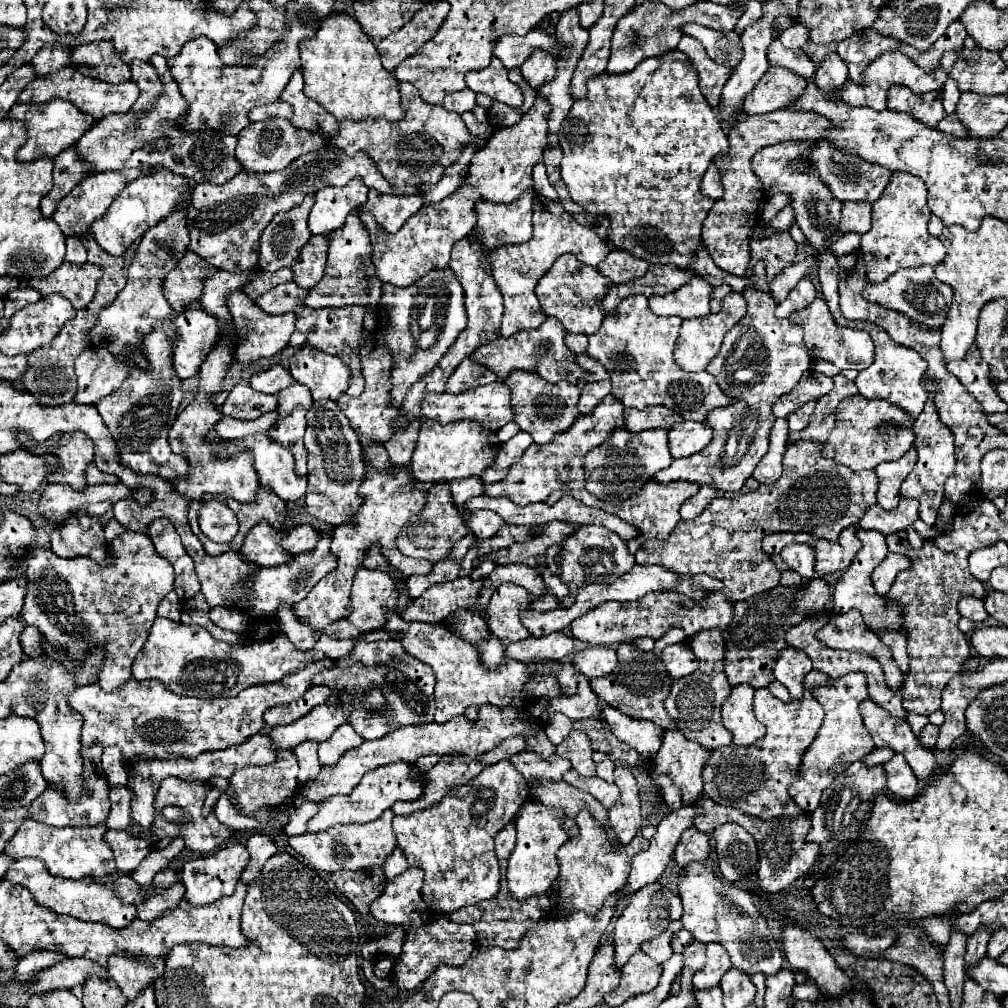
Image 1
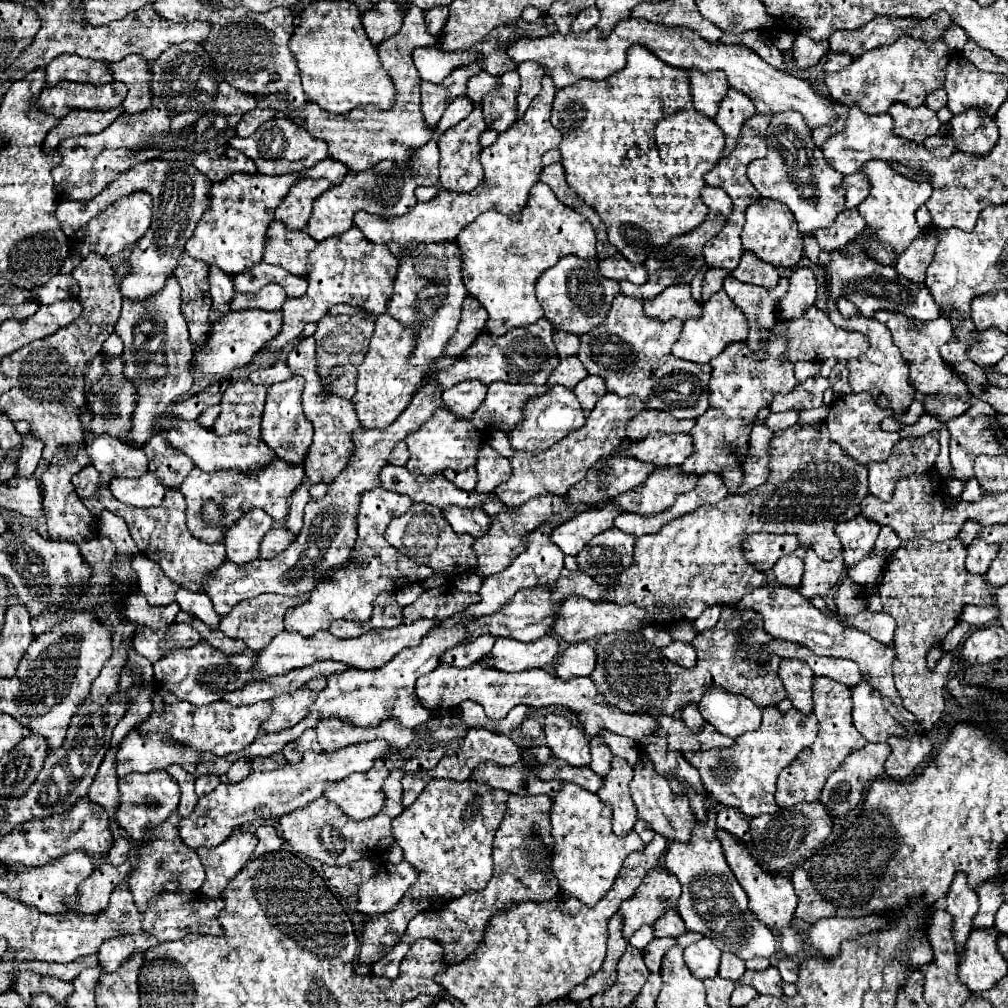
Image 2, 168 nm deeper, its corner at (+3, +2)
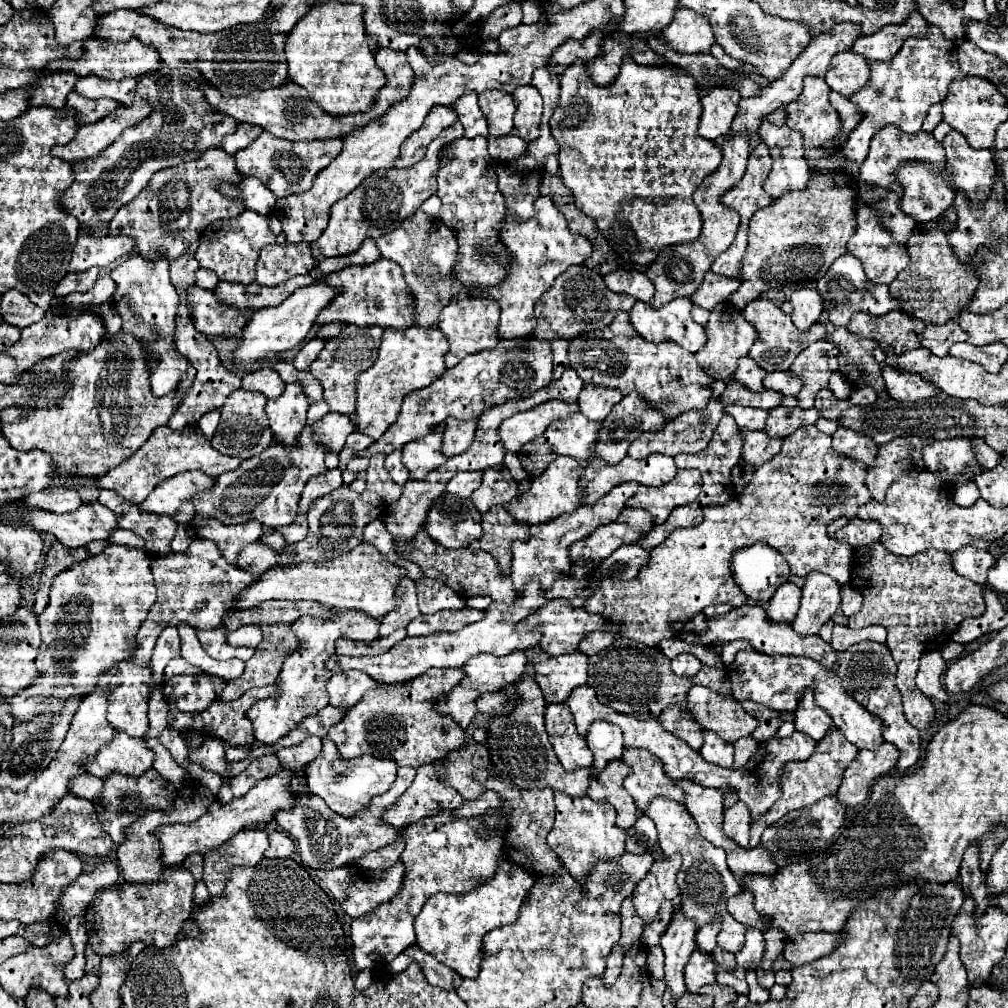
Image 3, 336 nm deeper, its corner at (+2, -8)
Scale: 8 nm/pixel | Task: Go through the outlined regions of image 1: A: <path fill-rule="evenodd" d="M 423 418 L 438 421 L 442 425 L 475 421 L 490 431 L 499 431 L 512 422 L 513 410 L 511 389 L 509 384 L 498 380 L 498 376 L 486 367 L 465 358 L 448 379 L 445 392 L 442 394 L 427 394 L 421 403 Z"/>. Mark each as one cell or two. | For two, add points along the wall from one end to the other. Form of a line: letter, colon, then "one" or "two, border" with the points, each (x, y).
A: two, border (498, 380), (466, 390), (463, 393), (445, 392)

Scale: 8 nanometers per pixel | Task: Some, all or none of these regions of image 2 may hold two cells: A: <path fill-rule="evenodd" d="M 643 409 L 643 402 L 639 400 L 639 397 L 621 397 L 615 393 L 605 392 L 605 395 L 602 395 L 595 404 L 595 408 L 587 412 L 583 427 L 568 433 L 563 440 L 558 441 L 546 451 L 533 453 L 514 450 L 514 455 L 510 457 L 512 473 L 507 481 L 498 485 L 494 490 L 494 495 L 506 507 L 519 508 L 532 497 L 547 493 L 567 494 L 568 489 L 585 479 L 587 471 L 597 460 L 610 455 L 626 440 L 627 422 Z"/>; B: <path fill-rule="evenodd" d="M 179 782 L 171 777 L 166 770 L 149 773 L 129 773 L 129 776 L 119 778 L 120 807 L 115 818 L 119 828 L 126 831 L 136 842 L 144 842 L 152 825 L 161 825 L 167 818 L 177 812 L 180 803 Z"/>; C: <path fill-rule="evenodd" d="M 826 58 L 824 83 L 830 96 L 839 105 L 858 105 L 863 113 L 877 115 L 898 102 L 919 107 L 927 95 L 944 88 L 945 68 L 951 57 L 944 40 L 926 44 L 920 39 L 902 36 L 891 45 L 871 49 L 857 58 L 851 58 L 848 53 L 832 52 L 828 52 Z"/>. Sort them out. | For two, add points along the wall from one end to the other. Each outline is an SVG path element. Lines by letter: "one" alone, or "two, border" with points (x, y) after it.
A: one
B: one
C: two, border (854, 58), (839, 70), (827, 74)

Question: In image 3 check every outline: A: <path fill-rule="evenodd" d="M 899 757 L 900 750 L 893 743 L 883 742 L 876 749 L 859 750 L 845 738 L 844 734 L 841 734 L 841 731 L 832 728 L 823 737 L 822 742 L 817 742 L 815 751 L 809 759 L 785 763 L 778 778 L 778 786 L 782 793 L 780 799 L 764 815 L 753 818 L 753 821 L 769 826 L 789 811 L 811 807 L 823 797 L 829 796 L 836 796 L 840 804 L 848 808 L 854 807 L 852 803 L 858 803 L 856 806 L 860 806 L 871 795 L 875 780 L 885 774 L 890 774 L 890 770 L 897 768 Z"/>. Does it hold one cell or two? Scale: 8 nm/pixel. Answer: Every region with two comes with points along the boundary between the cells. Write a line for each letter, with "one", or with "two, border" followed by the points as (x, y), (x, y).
A: two, border (859, 750), (845, 767), (836, 795)

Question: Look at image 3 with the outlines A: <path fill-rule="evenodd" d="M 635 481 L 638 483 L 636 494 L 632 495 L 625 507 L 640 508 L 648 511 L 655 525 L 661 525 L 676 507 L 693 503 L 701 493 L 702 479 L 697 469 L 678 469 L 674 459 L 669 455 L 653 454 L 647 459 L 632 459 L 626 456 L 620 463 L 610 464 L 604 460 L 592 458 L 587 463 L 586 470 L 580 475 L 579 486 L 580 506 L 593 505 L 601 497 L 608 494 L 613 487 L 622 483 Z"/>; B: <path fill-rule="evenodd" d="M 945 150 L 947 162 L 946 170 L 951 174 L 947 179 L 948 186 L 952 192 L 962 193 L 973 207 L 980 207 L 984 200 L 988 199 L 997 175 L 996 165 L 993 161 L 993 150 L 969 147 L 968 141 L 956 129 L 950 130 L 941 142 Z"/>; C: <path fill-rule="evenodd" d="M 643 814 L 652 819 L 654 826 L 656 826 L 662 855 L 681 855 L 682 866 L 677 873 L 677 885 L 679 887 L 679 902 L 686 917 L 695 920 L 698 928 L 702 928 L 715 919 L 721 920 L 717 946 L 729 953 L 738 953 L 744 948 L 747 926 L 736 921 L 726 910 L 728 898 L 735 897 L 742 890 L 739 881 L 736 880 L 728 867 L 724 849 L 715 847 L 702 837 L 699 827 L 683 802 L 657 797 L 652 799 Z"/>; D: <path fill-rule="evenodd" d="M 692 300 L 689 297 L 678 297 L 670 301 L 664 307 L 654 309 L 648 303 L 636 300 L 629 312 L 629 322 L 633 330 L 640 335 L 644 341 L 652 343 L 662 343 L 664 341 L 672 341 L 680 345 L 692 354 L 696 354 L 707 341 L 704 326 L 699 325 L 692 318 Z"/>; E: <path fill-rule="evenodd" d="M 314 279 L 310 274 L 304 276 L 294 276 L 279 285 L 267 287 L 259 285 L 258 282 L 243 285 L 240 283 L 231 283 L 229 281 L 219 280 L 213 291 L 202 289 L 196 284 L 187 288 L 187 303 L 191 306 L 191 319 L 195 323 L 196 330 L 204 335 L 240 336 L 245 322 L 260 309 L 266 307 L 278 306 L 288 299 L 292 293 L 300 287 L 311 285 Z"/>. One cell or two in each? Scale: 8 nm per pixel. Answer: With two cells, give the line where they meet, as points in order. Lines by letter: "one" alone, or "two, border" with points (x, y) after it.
A: two, border (679, 470), (664, 484), (659, 486), (646, 486), (643, 484), (638, 486)
B: one
C: one
D: one
E: two, border (213, 291), (215, 297), (225, 305), (234, 306), (242, 313), (246, 310), (254, 312)

